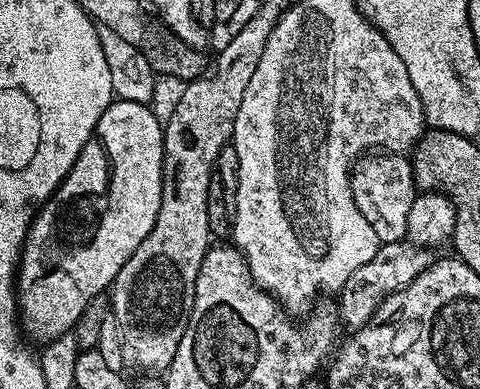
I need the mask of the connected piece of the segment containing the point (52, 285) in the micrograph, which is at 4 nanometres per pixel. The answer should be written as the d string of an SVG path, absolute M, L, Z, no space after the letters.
M115 99L108 110L100 114L96 135L88 138L58 191L38 209L31 222L18 261L20 324L31 341L49 342L71 331L80 314L84 314L84 306L113 285L120 266L132 258L136 246L140 246L140 242L148 238L148 230L156 226L162 197L164 124L154 117L152 109L140 102Z

